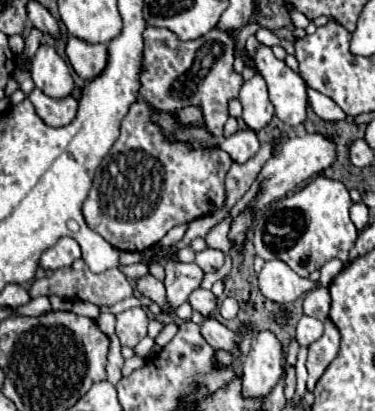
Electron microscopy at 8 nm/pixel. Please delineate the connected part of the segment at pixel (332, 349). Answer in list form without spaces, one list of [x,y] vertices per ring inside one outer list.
[[[325,320],[323,336],[309,346],[309,356],[307,356],[307,370],[309,370],[307,390],[309,392],[315,390],[317,380],[323,376],[325,368],[333,362],[337,352],[339,352],[339,330],[331,320]]]

